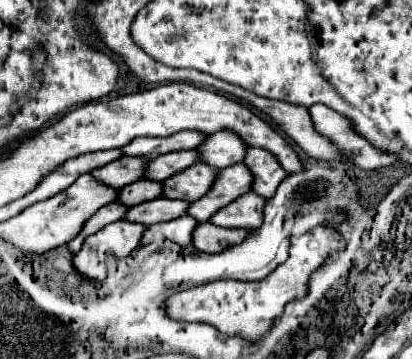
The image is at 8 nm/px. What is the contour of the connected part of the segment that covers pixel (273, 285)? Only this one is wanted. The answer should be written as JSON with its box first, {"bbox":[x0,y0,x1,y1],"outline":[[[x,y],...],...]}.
{"bbox":[167,226,345,342],"outline":[[[317,226],[301,236],[291,238],[291,250],[287,262],[277,266],[267,278],[257,282],[237,282],[237,280],[219,280],[211,284],[203,284],[197,288],[189,288],[173,294],[167,300],[167,314],[175,320],[185,322],[205,322],[221,330],[223,334],[239,334],[249,342],[257,342],[273,324],[275,318],[281,316],[283,306],[299,296],[305,296],[309,276],[315,268],[319,268],[331,250],[341,250],[345,246],[343,238],[333,228]]]}

